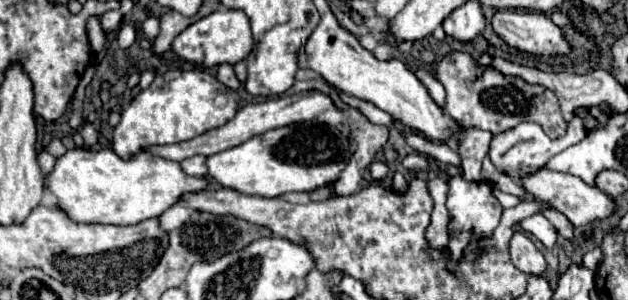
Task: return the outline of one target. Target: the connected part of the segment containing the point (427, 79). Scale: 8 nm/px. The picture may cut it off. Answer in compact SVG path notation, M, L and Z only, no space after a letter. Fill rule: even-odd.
M417 71L415 75L417 75L417 79L429 89L433 101L445 111L445 89L443 89L443 85L441 85L431 73L427 73L427 71Z

